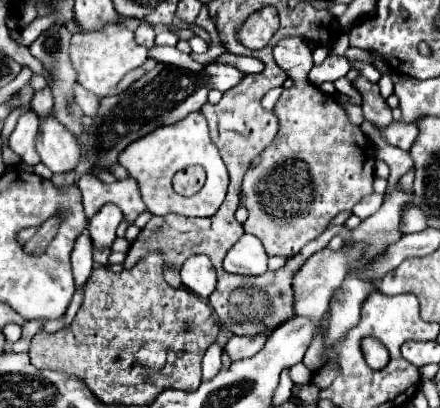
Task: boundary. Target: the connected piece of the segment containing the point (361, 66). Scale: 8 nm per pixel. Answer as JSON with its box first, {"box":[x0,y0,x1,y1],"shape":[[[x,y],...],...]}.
{"box":[350,61,380,83],"shape":[[[350,61],[352,69],[357,69],[360,72],[360,76],[368,77],[370,81],[374,83],[380,79],[380,71],[378,71],[372,64],[362,63],[359,61]]]}

